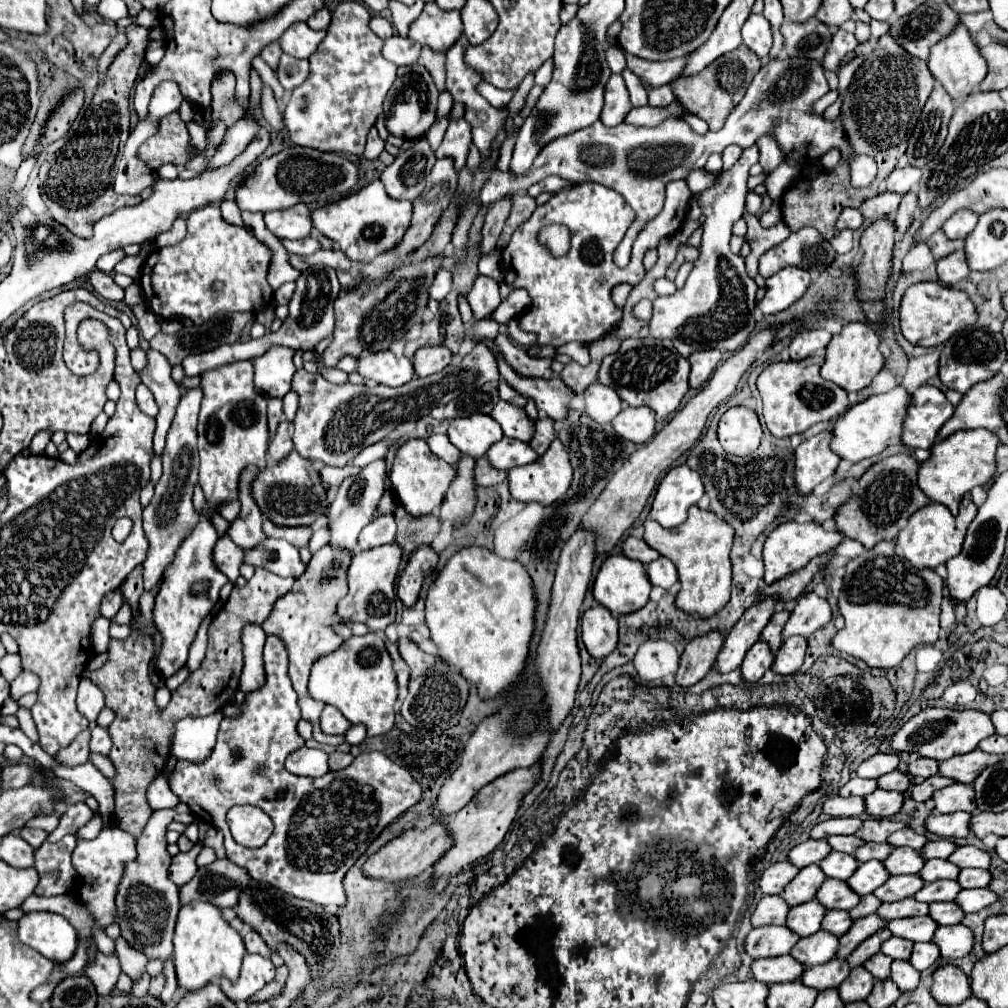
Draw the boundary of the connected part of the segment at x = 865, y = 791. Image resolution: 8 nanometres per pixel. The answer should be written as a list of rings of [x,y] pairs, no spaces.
[[[852,777],[846,785],[840,787],[838,795],[840,797],[850,797],[850,795],[858,795],[858,797],[866,797],[872,791],[876,791],[876,781],[874,779],[862,779],[862,777]]]

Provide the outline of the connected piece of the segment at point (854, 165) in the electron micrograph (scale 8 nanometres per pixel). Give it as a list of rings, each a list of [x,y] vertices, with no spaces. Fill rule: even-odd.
[[[856,155],[850,161],[850,183],[854,187],[868,187],[876,179],[876,161],[870,155]]]

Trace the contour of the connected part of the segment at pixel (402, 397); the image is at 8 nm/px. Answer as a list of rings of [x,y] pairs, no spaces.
[[[474,345],[472,353],[468,353],[458,367],[448,365],[446,369],[442,369],[436,375],[430,375],[426,379],[412,379],[410,383],[400,385],[400,387],[386,387],[386,385],[366,387],[366,385],[352,385],[350,381],[342,383],[342,385],[336,385],[336,383],[326,381],[320,373],[312,375],[306,369],[298,369],[294,373],[294,379],[292,379],[292,389],[300,395],[300,407],[298,407],[298,413],[294,417],[292,441],[294,441],[296,451],[302,457],[312,459],[312,461],[324,461],[326,465],[334,465],[334,467],[344,467],[364,447],[374,445],[376,441],[388,437],[398,425],[406,423],[408,417],[410,417],[410,421],[420,419],[424,415],[424,401],[426,401],[426,411],[430,411],[436,405],[444,403],[444,399],[448,403],[450,399],[458,397],[460,391],[464,391],[466,387],[478,387],[478,385],[484,385],[484,383],[490,383],[490,381],[498,381],[498,377],[500,377],[498,361],[494,357],[494,351],[486,349],[486,345]]]

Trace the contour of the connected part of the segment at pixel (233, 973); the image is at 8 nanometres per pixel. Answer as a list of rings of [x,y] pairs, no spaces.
[[[192,901],[180,909],[174,933],[174,967],[180,987],[198,991],[220,977],[236,981],[244,955],[246,949],[242,937],[222,919],[218,907],[204,901]]]

